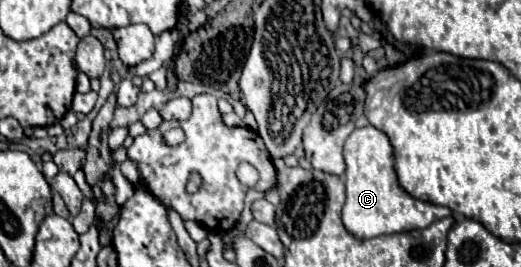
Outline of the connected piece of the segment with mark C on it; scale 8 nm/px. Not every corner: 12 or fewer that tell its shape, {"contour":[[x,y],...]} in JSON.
{"contour":[[382,130],[344,144],[342,222],[356,238],[426,228],[446,206],[402,190]]}

